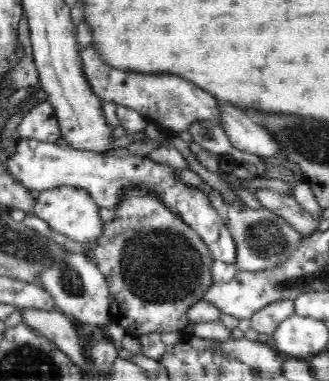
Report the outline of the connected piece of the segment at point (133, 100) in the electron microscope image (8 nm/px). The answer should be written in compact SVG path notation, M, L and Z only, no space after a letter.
M94 46L80 52L84 78L88 81L90 90L103 102L114 101L117 105L125 105L135 110L147 119L148 123L155 123L164 131L172 129L176 135L190 128L192 123L206 120L221 123L221 105L216 97L202 91L200 87L182 77L172 74L138 74L126 72L121 68L112 68L104 64Z

